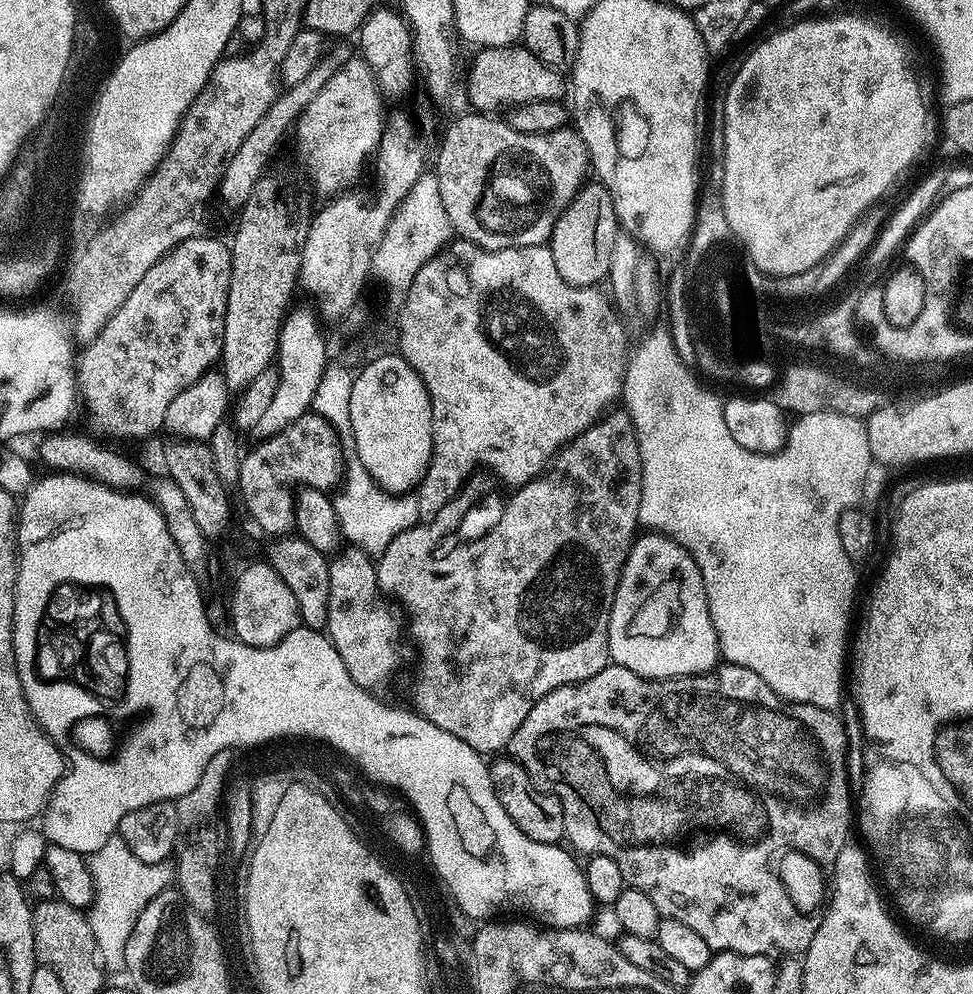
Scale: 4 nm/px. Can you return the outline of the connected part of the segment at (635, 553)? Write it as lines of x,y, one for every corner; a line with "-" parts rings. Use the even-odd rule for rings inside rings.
648,530
643,534
637,535
636,539
632,541
632,549
626,558
626,566
620,575
618,590
614,594
614,606
610,610
608,654
611,663
618,666
626,666
626,670
634,670
634,674
638,674
647,680
678,680
682,676
703,676
711,673
716,660
719,661
721,659
720,642
714,628
714,622
710,618
710,606
706,598
706,586
702,582
702,570
698,570
698,562
694,562
691,554
678,542
674,542
671,536
664,536
661,532

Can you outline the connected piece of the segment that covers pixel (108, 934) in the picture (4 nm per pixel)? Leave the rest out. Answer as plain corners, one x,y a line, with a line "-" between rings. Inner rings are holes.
119,838
108,839
105,844
101,844
95,852
91,853
88,869
92,871
96,896
102,896
102,900
106,898
106,912
102,906
94,906
90,912
90,923
96,939
96,950
105,969
117,968
120,970
123,969
126,958
126,942
130,942
130,934
134,930
136,919
128,910
118,910
118,912
110,910
110,900
114,898
114,900
124,900
122,904
140,904
145,907
162,890
144,888
144,880
152,878
152,876
162,878
162,872
159,867
143,864
142,861
134,858
123,840

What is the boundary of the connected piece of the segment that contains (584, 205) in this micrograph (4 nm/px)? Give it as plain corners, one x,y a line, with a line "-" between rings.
599,182
585,183
566,210
560,213
550,237
558,274
562,274
562,278
574,286
590,288
599,285
599,280
603,281
610,270
610,254
617,235
618,225
610,194

